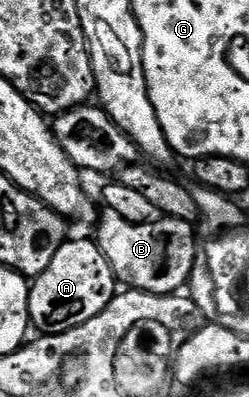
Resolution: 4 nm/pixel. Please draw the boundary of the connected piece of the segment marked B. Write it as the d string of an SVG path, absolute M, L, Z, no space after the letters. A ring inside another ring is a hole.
M104 210L102 214L99 219L97 242L101 253L105 253L105 261L109 261L120 284L125 283L123 285L128 288L147 291L149 294L166 296L182 292L190 284L191 270L195 267L197 258L197 231L188 220L159 217L150 223L130 223L109 210Z

